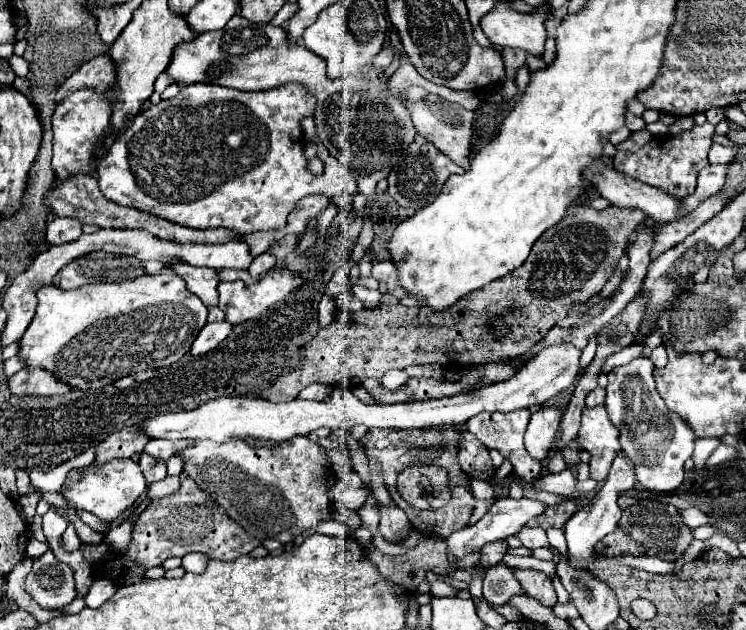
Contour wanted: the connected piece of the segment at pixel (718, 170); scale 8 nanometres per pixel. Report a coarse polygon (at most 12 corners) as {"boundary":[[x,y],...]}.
{"boundary":[[708,165],[686,197],[686,215],[724,187],[730,165]]}

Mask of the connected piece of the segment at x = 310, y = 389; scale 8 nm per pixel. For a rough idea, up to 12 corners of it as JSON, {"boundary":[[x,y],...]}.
{"boundary":[[313,383],[301,391],[300,399],[323,401],[332,387]]}

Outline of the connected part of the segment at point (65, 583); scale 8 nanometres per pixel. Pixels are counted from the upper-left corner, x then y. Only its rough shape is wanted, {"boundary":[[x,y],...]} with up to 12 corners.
{"boundary":[[52,551],[34,561],[26,591],[44,609],[76,597],[74,571]]}

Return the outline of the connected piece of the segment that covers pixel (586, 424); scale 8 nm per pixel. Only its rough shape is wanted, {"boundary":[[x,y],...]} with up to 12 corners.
{"boundary":[[606,407],[582,411],[578,443],[602,483],[618,453],[618,427]]}

